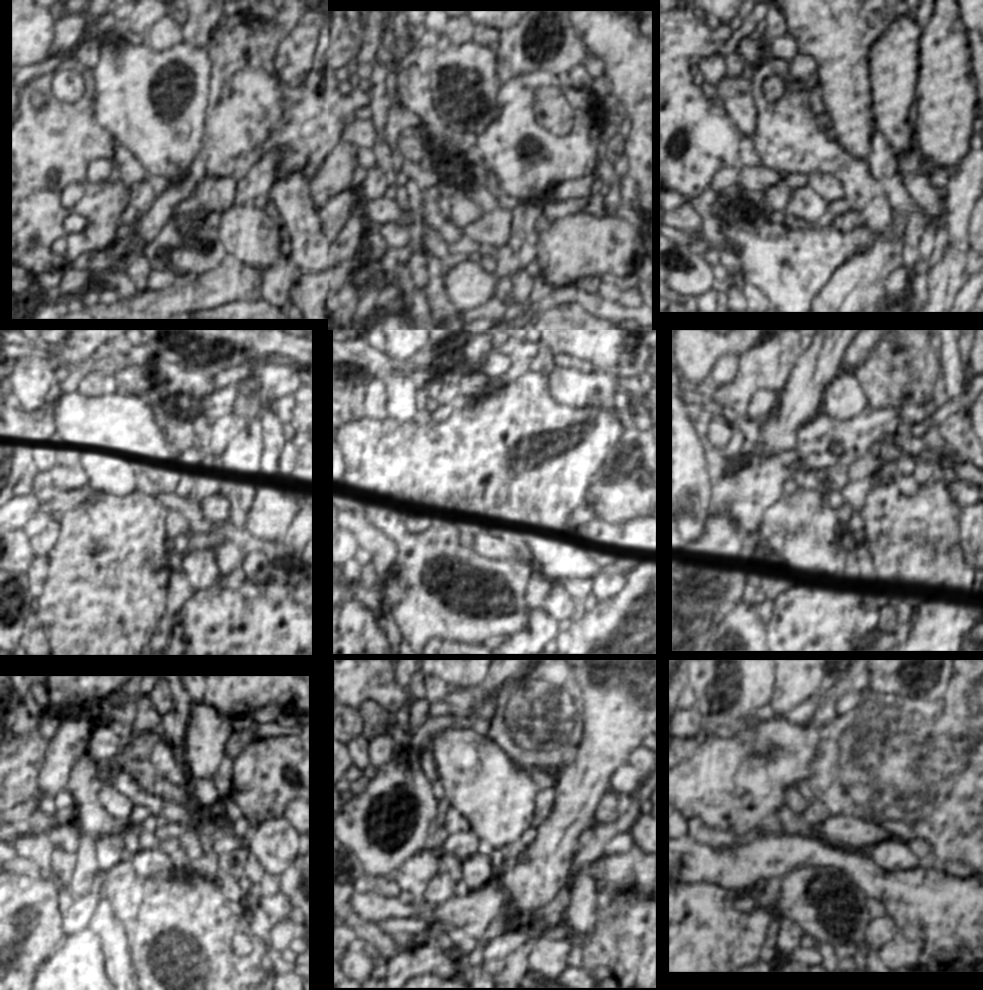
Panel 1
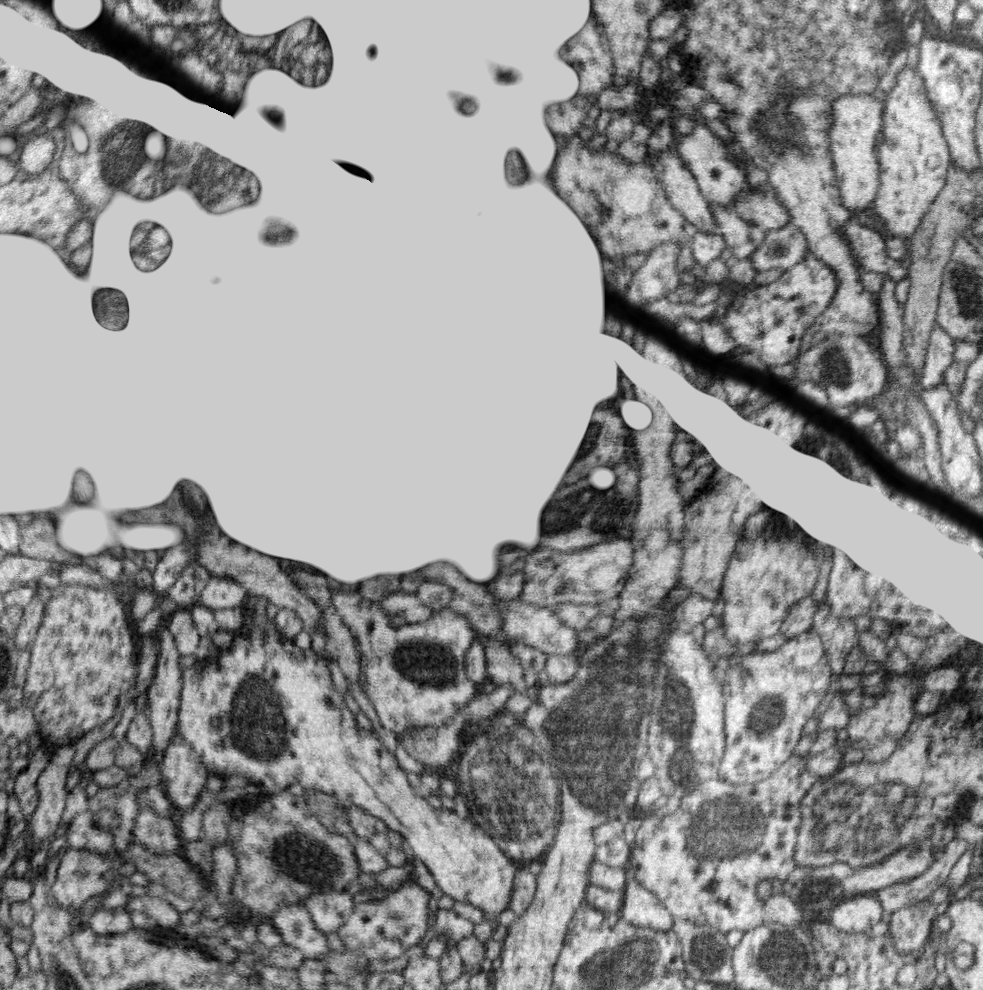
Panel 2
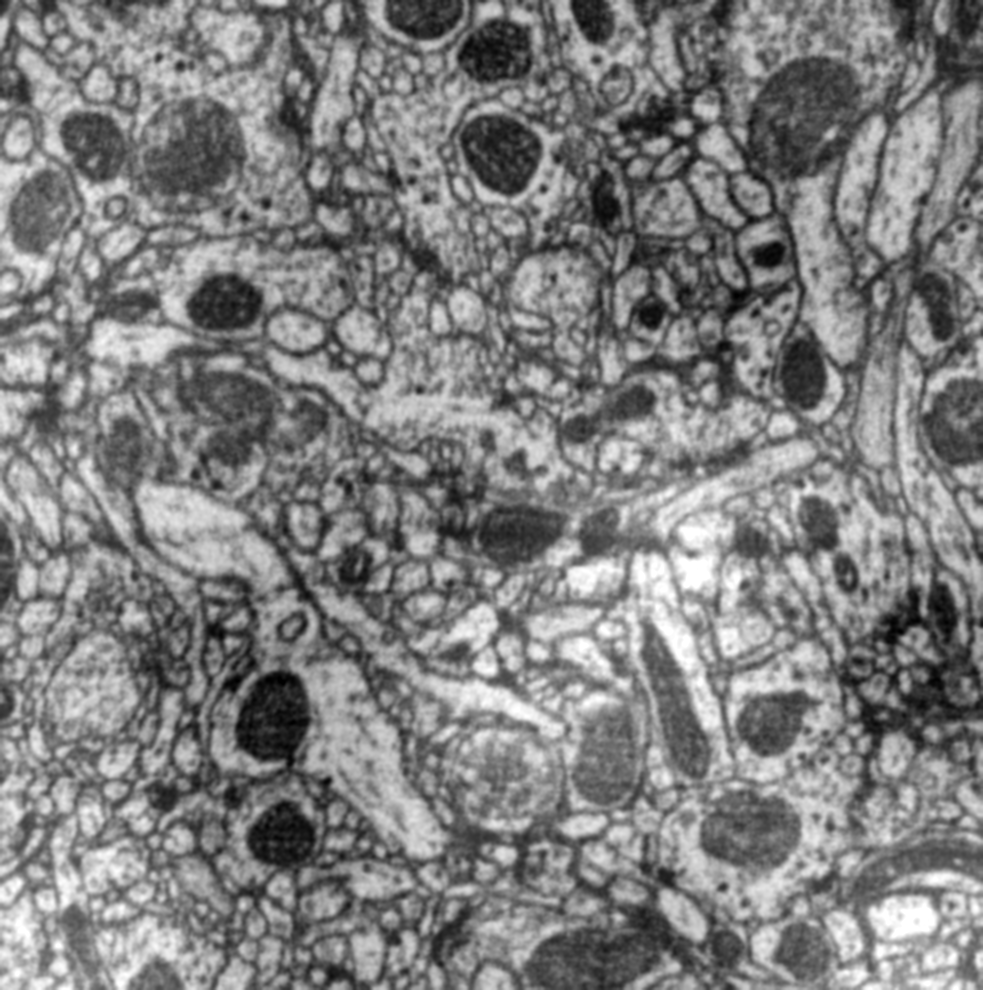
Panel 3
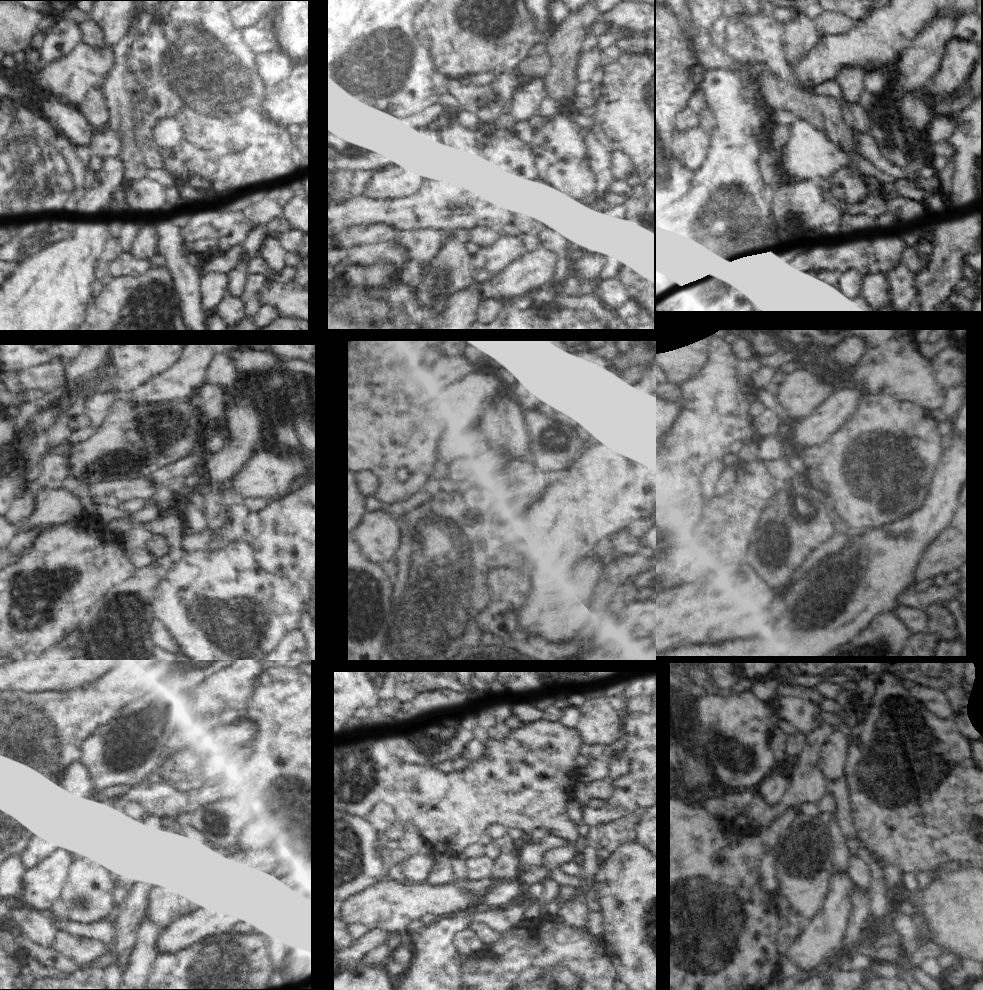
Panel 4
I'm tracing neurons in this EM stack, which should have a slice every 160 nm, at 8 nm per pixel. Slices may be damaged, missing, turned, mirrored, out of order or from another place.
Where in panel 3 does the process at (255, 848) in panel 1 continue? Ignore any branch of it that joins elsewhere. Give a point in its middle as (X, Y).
(281, 923)

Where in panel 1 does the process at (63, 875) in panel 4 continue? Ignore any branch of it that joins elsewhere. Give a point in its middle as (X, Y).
(806, 204)

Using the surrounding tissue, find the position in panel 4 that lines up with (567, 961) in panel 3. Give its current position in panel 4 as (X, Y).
(189, 66)

